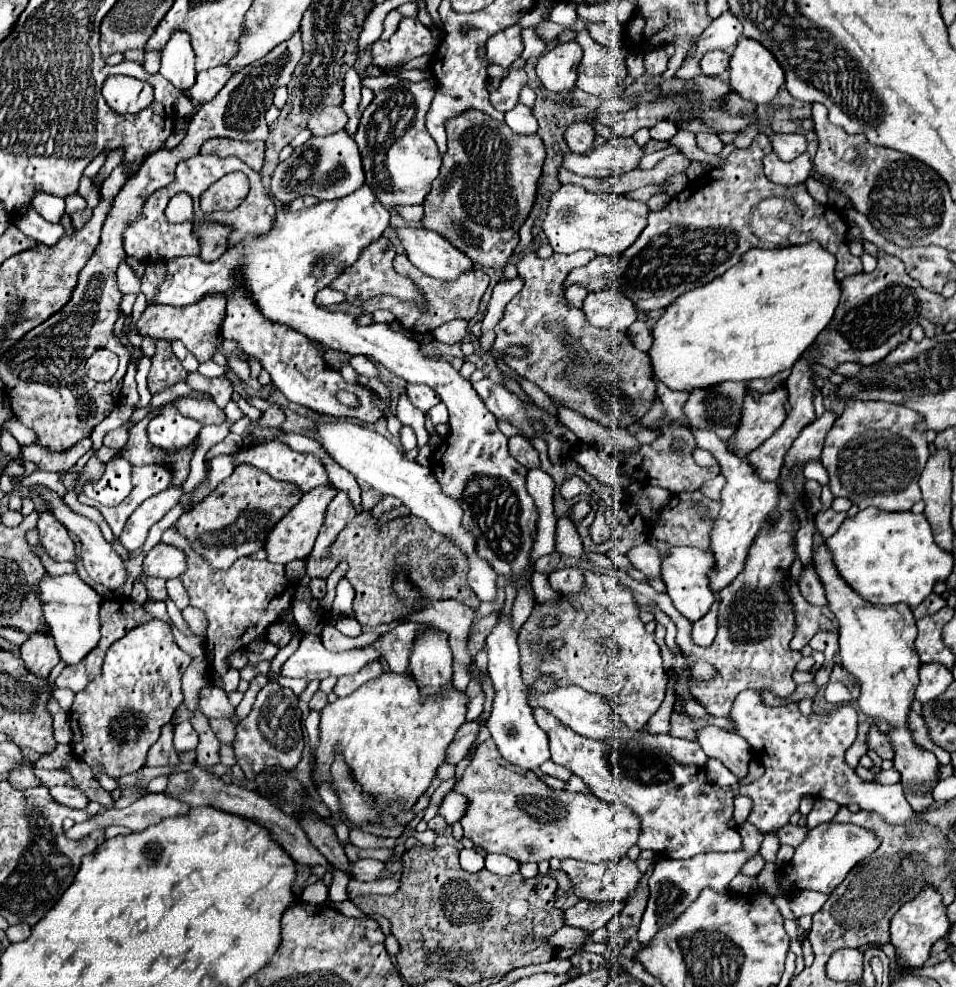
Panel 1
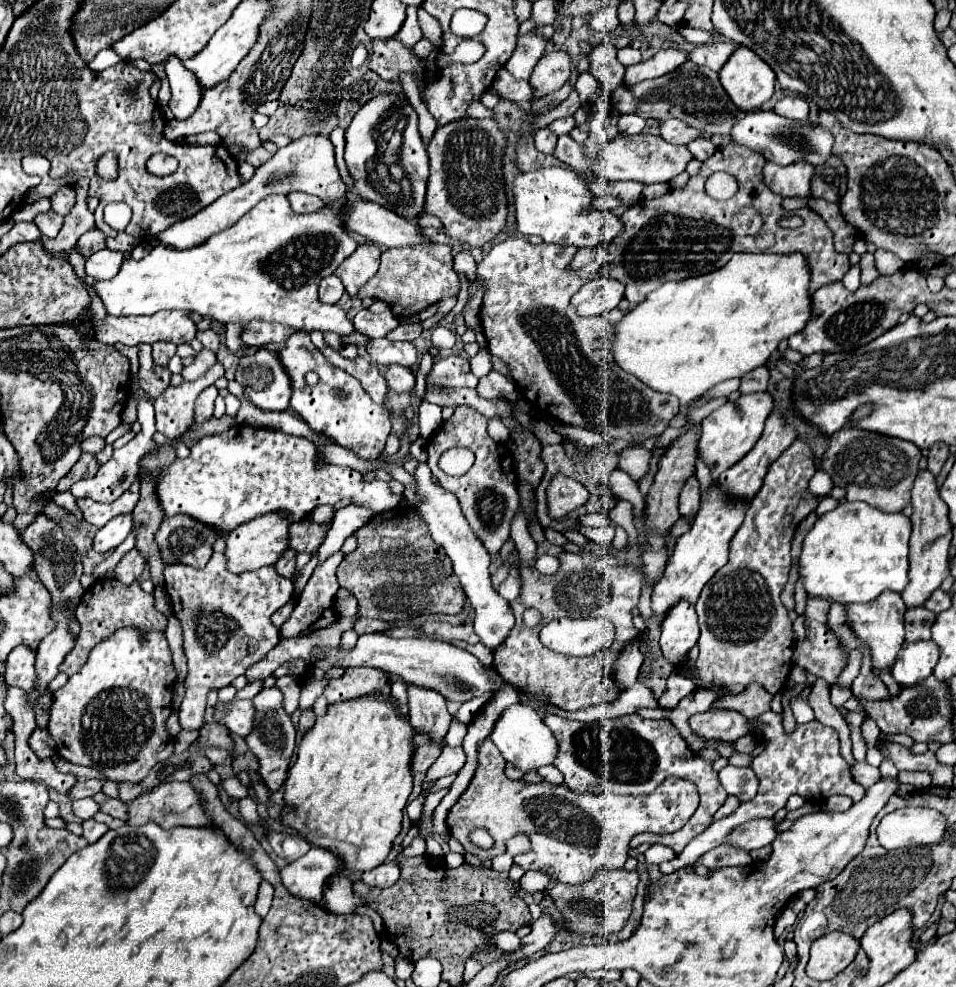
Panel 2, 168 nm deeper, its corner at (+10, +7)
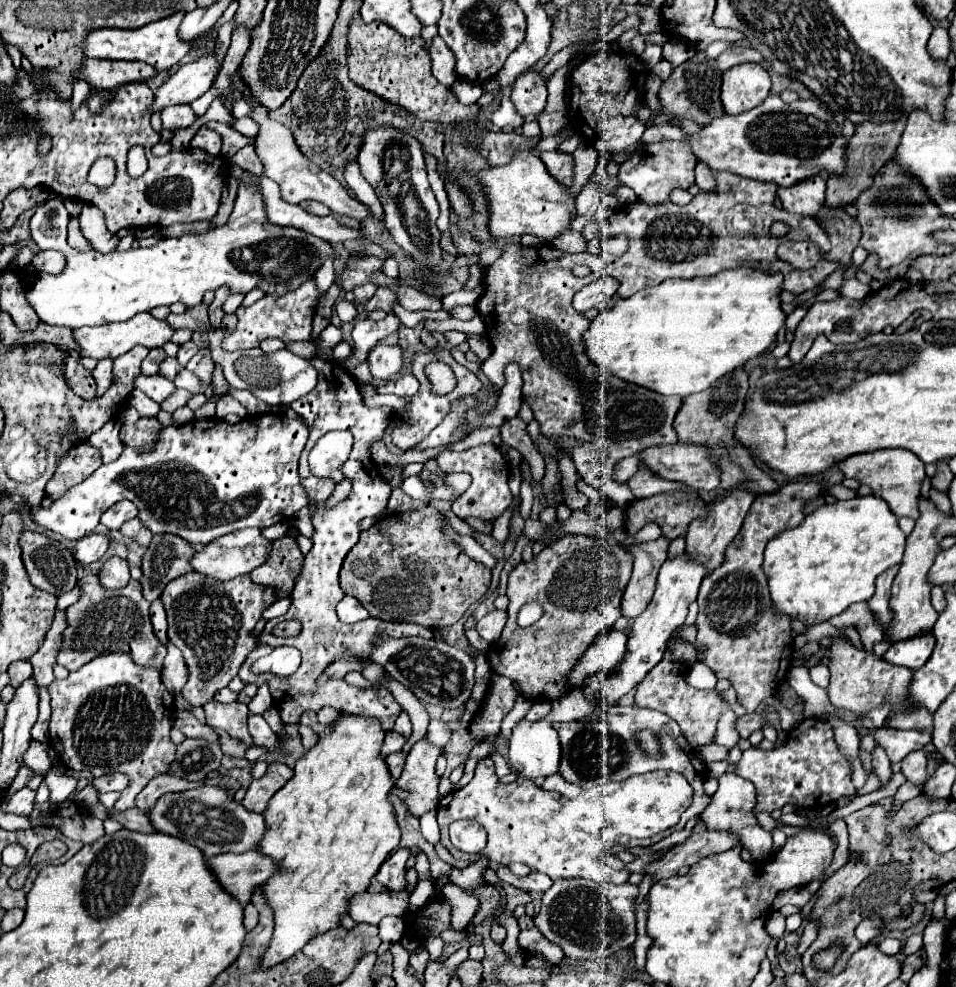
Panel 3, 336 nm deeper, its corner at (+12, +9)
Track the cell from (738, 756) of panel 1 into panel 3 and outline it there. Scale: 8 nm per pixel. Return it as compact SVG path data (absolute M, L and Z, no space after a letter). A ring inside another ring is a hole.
M725 773L723 777L719 777L719 789L717 793L711 797L709 801L709 807L705 807L705 811L701 813L701 819L707 827L707 831L729 831L729 819L733 819L733 835L737 835L737 839L741 841L741 845L745 849L751 851L751 857L755 861L763 861L769 857L771 853L771 833L765 831L755 815L753 815L753 807L755 807L755 787L751 781L739 777L739 775L731 775L731 773Z

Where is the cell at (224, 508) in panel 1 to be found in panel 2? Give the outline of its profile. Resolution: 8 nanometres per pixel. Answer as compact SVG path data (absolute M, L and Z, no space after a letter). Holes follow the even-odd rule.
M187 515L163 517L155 541L161 549L165 563L185 563L203 569L213 555L213 543L221 539L221 533L207 529L201 521L193 521Z

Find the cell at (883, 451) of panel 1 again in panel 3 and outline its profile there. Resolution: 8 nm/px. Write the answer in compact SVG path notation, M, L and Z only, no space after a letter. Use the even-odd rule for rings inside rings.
M881 449L873 453L861 453L841 461L839 469L845 473L845 477L853 477L859 483L867 483L877 497L887 501L887 505L897 517L919 519L919 495L921 483L925 479L925 463L921 463L921 459L917 459L917 455L913 455L911 451Z

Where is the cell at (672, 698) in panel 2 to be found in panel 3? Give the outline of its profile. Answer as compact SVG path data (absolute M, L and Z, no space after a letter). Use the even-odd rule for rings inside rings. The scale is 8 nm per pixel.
M697 661L697 663L693 663L693 667L689 671L687 683L693 683L693 687L697 687L697 689L715 689L717 677L705 663Z

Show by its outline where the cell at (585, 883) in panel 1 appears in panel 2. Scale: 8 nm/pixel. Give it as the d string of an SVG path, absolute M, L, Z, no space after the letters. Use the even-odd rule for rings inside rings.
M611 869L611 871L595 873L595 877L591 881L585 881L583 885L557 883L549 891L549 895L555 907L563 913L565 925L571 933L609 937L611 933L617 933L625 925L627 917L631 915L631 905L637 891L637 883L639 883L637 871Z

